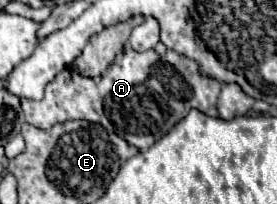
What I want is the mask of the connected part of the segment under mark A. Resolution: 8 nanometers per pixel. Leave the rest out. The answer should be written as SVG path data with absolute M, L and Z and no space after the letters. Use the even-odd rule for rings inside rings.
M125 46L125 50L115 58L115 62L113 62L101 76L97 76L97 78L85 78L85 76L81 76L79 72L75 72L73 68L67 68L67 70L59 72L59 76L45 88L45 98L43 98L43 100L39 100L39 102L35 102L35 100L21 100L21 106L23 106L23 112L25 112L25 120L27 120L29 124L37 126L37 128L47 130L47 128L51 128L51 126L55 126L55 124L59 124L59 122L67 122L67 120L89 120L89 122L101 124L101 126L103 126L105 130L109 130L109 132L113 130L117 136L121 136L125 142L129 142L129 144L135 146L137 150L147 150L147 148L151 148L151 144L155 144L155 140L159 140L159 136L165 136L183 116L187 116L187 112L189 112L191 108L197 108L197 110L205 112L207 116L217 116L217 96L219 96L219 92L221 92L221 82L217 82L215 78L203 76L203 74L199 72L197 62L191 60L191 58L185 58L185 56L181 56L181 54L173 52L173 50L167 50L165 56L159 56L155 50L135 52L131 46Z

